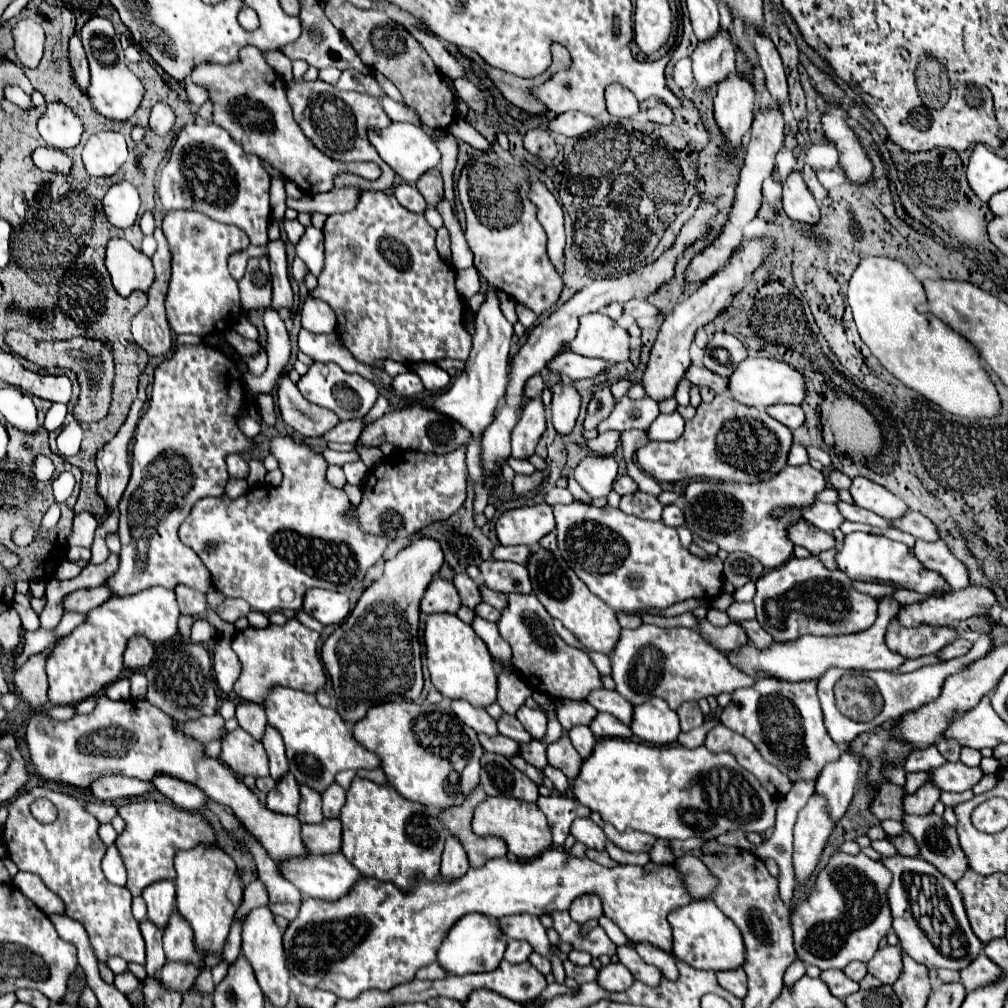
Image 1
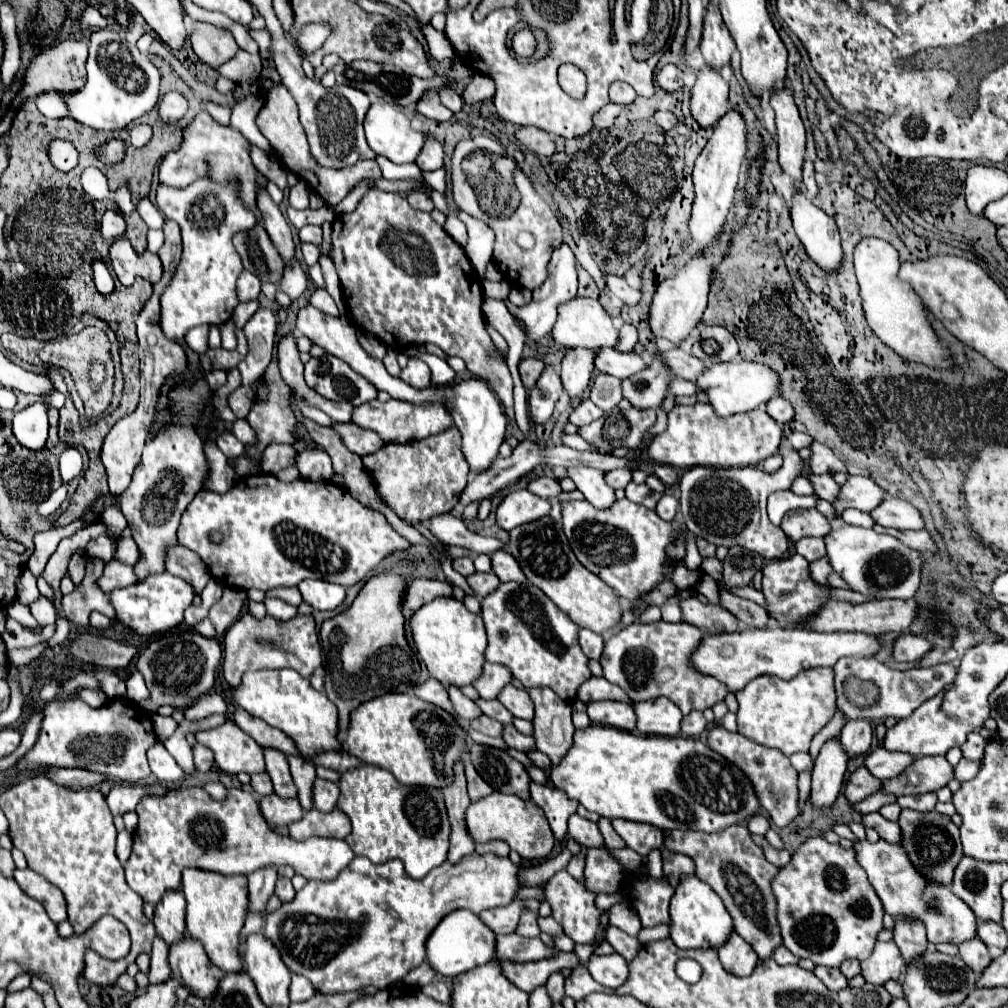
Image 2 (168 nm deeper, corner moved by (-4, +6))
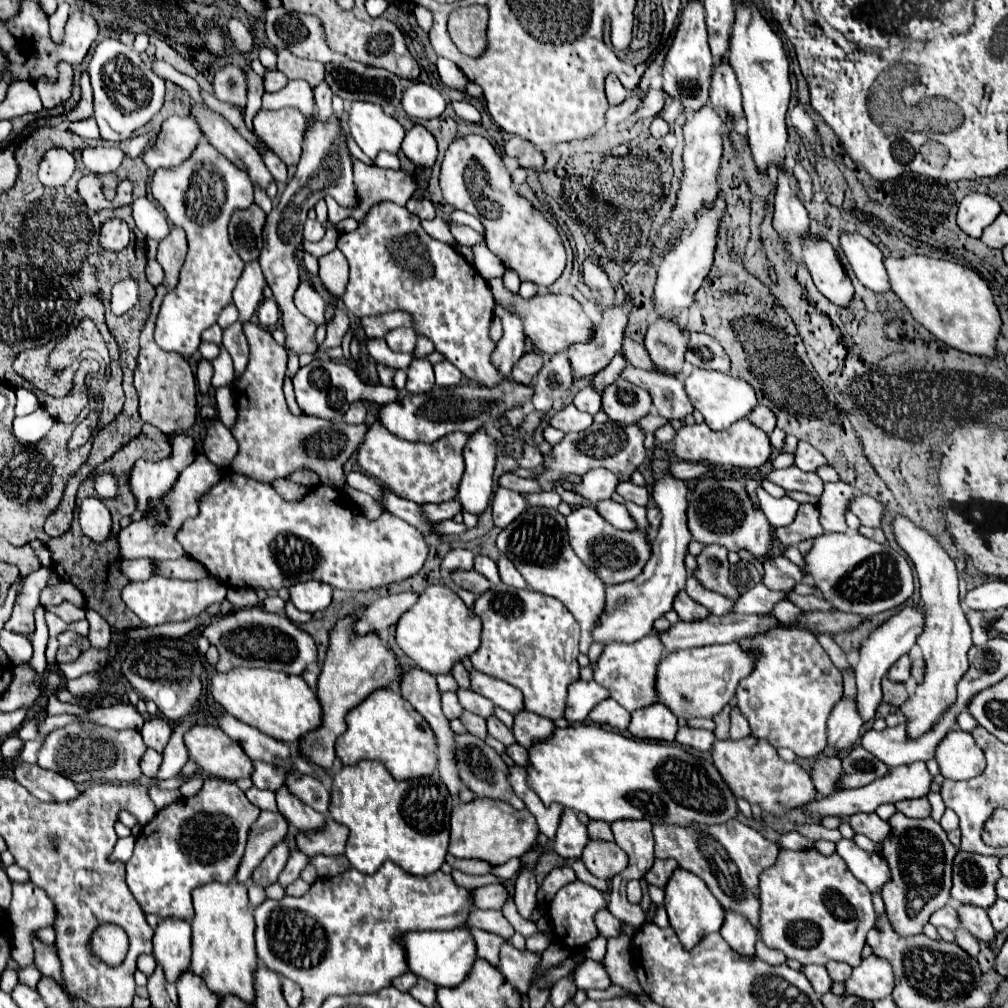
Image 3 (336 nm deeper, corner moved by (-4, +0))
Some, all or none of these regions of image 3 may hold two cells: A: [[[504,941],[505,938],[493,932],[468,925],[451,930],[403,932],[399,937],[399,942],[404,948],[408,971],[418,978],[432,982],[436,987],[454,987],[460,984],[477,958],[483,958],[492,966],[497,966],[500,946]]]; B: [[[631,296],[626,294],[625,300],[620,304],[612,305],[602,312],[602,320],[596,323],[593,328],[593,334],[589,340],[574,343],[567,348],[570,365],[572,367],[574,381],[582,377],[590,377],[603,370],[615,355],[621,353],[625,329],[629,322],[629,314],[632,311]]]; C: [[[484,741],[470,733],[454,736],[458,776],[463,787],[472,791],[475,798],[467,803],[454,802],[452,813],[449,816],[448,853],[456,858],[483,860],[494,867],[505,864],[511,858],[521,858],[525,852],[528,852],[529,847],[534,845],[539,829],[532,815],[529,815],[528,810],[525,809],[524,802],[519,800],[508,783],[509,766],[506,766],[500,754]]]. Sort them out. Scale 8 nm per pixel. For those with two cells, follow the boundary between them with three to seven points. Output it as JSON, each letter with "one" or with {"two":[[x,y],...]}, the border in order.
{"A":{"two":[[463,927],[471,936],[477,957]]},"B":"one","C":{"two":[[475,797],[500,799],[513,808],[525,809]]}}

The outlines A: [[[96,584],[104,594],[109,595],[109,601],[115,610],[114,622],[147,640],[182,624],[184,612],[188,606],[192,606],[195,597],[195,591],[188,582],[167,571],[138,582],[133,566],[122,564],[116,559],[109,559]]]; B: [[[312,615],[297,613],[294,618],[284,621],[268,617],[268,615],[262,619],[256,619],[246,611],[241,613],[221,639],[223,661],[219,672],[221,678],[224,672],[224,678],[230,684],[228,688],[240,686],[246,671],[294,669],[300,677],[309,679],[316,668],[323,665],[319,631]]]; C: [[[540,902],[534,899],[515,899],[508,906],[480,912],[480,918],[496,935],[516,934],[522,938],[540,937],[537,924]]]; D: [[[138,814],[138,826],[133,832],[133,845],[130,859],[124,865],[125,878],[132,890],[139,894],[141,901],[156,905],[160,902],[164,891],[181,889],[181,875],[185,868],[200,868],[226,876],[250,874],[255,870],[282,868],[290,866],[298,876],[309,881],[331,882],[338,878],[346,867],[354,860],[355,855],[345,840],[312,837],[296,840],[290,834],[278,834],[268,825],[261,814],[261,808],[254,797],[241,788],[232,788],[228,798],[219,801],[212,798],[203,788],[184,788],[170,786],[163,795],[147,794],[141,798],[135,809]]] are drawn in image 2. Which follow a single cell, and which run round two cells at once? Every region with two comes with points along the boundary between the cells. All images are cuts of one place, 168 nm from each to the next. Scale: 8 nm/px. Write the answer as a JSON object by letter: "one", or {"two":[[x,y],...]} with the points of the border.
{"A":{"two":[[136,582],[125,587],[115,588],[108,594]]},"B":"one","C":{"two":[[536,913],[526,911],[519,918],[513,933]]},"D":"one"}

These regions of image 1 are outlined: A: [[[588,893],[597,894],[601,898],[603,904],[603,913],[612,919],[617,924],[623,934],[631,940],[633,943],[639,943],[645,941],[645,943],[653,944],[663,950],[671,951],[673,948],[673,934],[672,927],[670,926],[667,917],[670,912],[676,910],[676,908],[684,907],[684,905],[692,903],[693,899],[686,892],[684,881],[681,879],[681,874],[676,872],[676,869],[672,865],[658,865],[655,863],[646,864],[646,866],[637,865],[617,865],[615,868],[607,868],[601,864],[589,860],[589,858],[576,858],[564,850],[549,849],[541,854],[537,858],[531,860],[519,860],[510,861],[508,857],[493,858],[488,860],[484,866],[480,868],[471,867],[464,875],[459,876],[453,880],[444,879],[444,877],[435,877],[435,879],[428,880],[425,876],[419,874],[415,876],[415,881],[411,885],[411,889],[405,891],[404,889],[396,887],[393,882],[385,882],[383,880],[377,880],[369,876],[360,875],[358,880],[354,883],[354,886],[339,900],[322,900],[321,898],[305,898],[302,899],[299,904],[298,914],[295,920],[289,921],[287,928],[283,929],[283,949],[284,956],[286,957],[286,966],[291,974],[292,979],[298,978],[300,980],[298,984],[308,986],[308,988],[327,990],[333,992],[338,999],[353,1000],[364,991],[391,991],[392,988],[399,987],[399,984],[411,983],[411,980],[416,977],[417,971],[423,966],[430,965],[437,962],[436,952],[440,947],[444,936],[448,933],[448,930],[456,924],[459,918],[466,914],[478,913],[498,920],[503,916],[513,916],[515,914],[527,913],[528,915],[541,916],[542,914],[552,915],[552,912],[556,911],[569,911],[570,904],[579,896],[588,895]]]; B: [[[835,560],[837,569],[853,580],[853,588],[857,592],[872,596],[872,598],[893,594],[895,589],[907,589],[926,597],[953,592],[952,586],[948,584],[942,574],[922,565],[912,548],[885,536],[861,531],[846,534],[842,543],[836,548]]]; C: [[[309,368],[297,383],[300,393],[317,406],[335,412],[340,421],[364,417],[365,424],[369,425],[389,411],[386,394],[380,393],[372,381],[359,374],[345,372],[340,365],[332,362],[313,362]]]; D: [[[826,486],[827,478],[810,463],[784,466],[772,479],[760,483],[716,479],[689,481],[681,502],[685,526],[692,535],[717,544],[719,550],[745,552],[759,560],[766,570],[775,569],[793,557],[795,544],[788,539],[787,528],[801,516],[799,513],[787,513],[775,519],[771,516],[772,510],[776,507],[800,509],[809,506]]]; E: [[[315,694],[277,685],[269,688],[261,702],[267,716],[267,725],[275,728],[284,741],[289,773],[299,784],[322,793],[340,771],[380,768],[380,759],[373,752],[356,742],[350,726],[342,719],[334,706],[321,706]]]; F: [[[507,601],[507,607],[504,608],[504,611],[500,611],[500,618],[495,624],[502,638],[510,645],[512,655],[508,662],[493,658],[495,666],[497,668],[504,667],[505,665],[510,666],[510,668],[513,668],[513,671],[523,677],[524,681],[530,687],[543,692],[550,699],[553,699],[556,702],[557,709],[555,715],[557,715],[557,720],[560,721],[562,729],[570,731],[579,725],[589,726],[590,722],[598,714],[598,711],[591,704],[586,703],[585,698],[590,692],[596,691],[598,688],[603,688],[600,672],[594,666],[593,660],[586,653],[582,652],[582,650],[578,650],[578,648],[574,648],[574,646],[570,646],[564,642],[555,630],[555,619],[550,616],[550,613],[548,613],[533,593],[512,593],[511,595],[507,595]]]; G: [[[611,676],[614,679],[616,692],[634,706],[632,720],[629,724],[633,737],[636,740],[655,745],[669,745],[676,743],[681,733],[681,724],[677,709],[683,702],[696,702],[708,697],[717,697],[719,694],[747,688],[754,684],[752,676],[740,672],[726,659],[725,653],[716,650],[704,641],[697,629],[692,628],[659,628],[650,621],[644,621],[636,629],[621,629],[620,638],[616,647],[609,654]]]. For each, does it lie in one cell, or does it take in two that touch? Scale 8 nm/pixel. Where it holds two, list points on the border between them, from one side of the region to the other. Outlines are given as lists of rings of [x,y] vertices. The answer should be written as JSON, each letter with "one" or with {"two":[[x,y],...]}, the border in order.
{"A":"one","B":{"two":[[853,581],[891,584],[895,588]]},"C":{"two":[[381,393],[375,399],[365,417]]},"D":"one","E":"one","F":{"two":[[584,700],[565,698],[556,702]]},"G":{"two":[[634,707],[647,699],[657,696],[676,711]]}}

